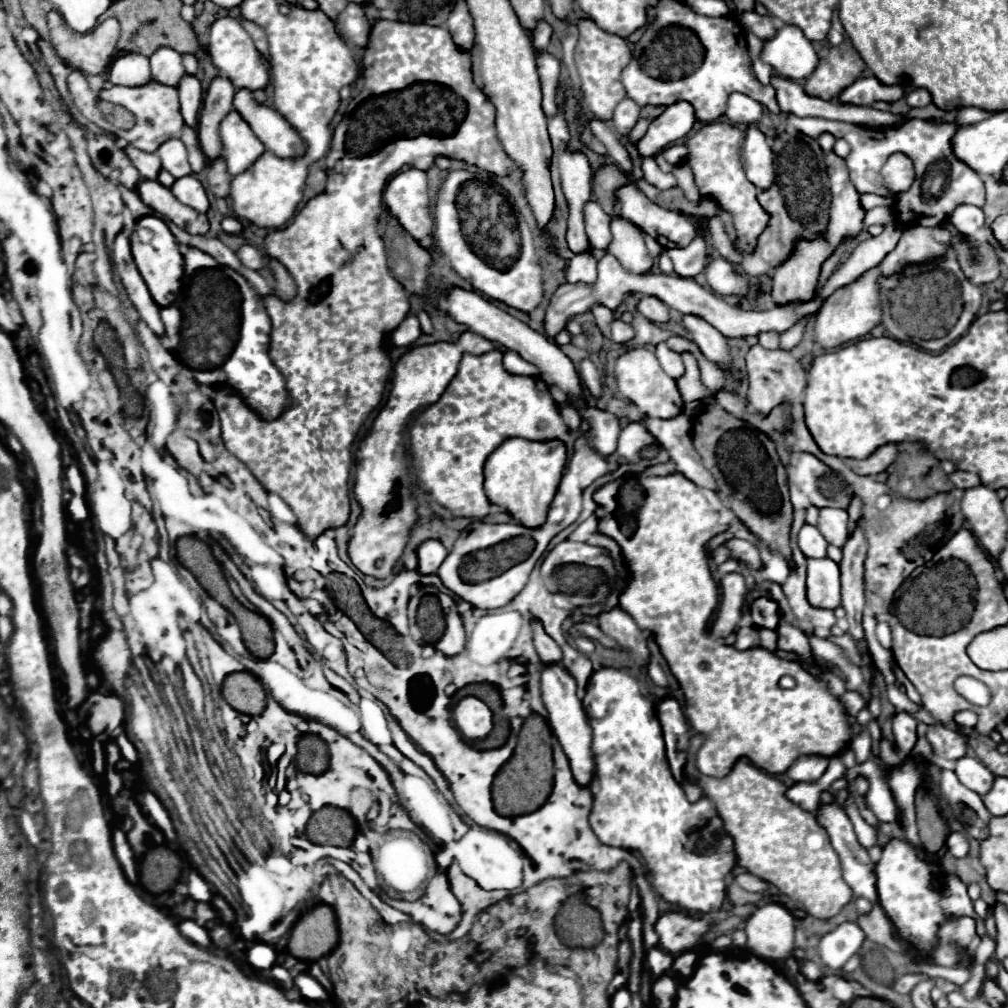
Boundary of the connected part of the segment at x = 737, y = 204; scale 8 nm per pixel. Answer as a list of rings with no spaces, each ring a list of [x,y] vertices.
[[[723,121],[709,123],[687,141],[687,149],[689,149],[687,163],[691,165],[695,173],[695,183],[699,187],[699,193],[703,197],[711,197],[711,199],[715,197],[719,207],[733,215],[733,223],[735,223],[737,237],[739,237],[735,247],[739,251],[751,251],[755,249],[757,237],[767,227],[769,215],[757,203],[755,185],[749,183],[749,179],[745,177],[741,157],[739,157],[741,139],[743,139],[743,131],[739,127],[731,123],[723,123]]]

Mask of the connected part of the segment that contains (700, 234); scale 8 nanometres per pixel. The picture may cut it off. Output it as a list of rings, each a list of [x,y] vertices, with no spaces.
[[[699,217],[697,237],[685,249],[667,249],[673,261],[673,269],[679,277],[695,277],[707,267],[707,243],[705,243],[707,217]]]

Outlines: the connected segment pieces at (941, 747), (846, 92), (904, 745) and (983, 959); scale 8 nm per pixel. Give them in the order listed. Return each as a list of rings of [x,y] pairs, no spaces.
[[[929,725],[927,739],[933,745],[933,751],[941,759],[961,759],[967,753],[967,741],[961,733],[951,731],[943,725]]]
[[[861,77],[841,91],[839,101],[851,105],[873,105],[875,101],[893,103],[903,97],[903,85],[883,85],[875,77]]]
[[[895,713],[893,717],[893,737],[895,737],[895,747],[901,753],[909,753],[917,741],[917,721],[909,713]]]
[[[985,935],[985,937],[981,939],[981,945],[979,945],[977,953],[975,953],[975,961],[977,961],[977,967],[985,967],[985,963],[991,959],[993,951],[995,951],[995,941],[993,941],[993,939],[989,939],[989,937]]]

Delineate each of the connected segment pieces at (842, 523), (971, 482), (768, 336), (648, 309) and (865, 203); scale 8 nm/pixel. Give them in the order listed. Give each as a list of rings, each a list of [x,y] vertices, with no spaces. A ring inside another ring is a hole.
[[[821,509],[819,515],[819,531],[825,537],[827,543],[843,549],[847,537],[849,537],[849,529],[847,529],[849,517],[845,509]]]
[[[955,471],[955,473],[949,475],[949,479],[959,489],[971,489],[971,487],[981,485],[981,479],[975,473],[969,473],[969,471]]]
[[[767,331],[767,333],[759,333],[757,335],[759,343],[767,349],[779,349],[779,333],[777,331]]]
[[[641,297],[637,311],[653,323],[667,323],[667,305],[663,305],[657,297]]]
[[[865,193],[865,195],[859,195],[859,205],[861,205],[863,209],[873,209],[873,207],[877,207],[877,205],[891,207],[891,205],[893,205],[893,199],[885,199],[885,197],[879,197],[879,195]]]

